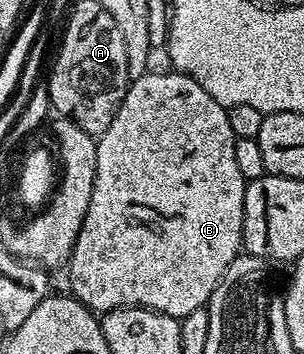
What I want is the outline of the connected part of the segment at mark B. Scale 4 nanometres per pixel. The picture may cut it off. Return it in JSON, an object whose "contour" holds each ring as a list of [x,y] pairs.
{"contour":[[[173,69],[165,70],[151,70],[133,80],[126,88],[126,96],[118,106],[118,112],[112,117],[112,125],[108,125],[106,132],[96,139],[96,185],[92,189],[92,201],[88,201],[88,213],[84,217],[84,225],[80,225],[80,233],[76,237],[76,245],[68,264],[69,294],[95,313],[105,313],[117,307],[146,307],[150,311],[159,311],[181,321],[185,315],[192,313],[192,309],[200,309],[209,304],[216,285],[222,280],[222,274],[243,250],[244,193],[248,180],[240,173],[240,169],[236,169],[235,138],[232,125],[228,125],[228,110],[221,107],[211,95],[204,93],[202,86],[192,81],[192,77]]]}

